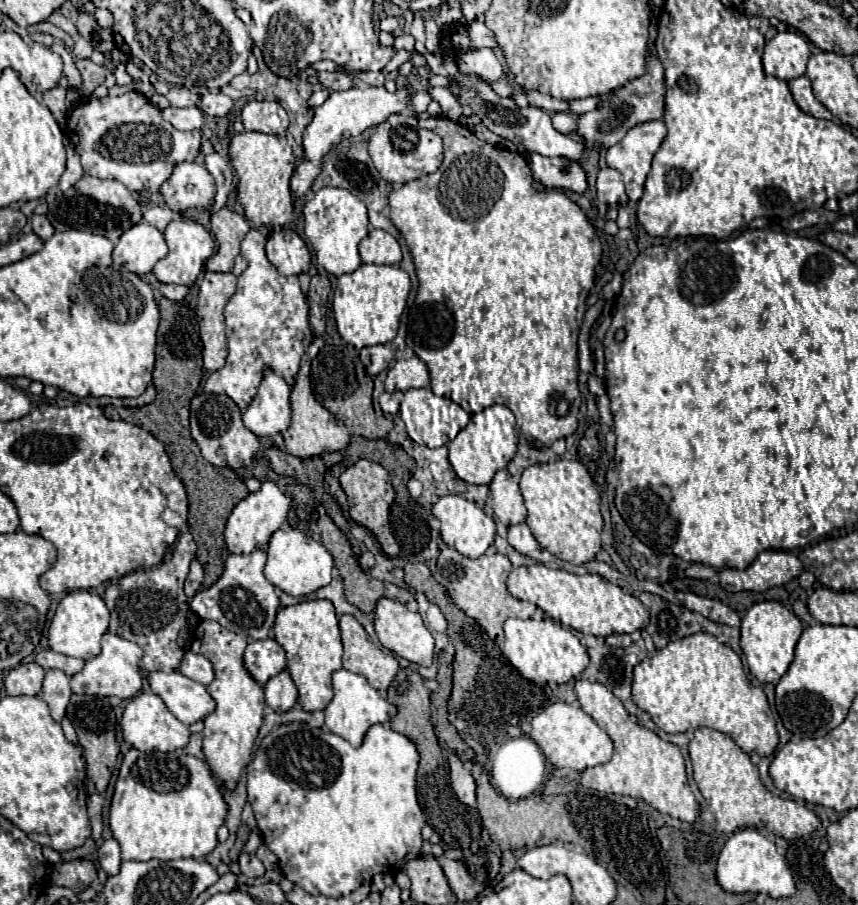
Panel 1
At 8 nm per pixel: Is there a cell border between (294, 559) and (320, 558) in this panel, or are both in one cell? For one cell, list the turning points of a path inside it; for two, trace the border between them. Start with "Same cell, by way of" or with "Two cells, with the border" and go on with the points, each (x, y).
Same cell, by way of (315, 551)

